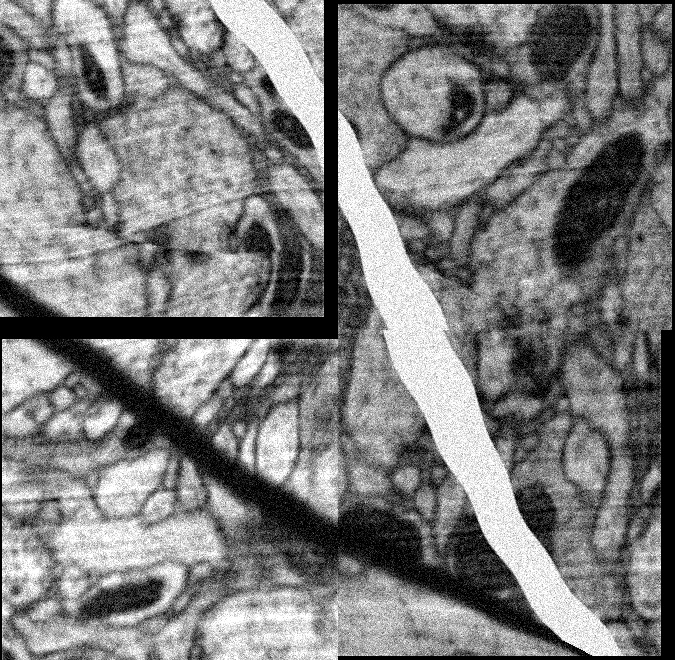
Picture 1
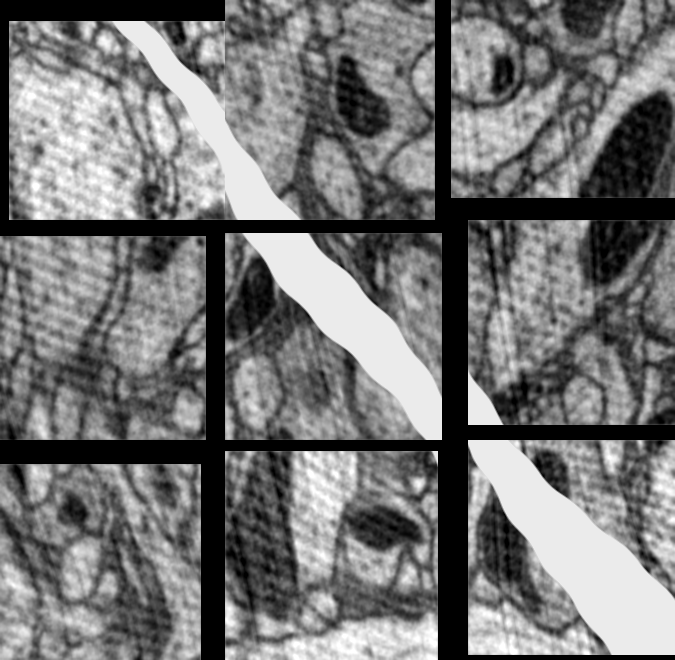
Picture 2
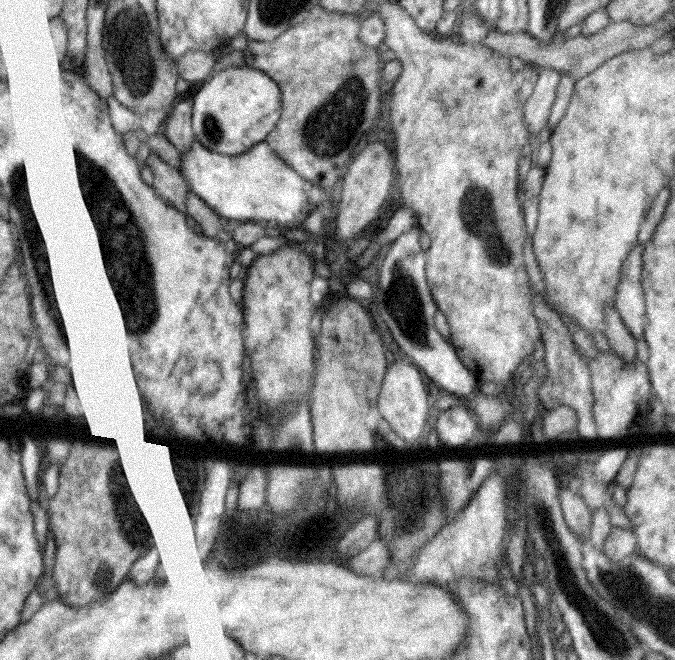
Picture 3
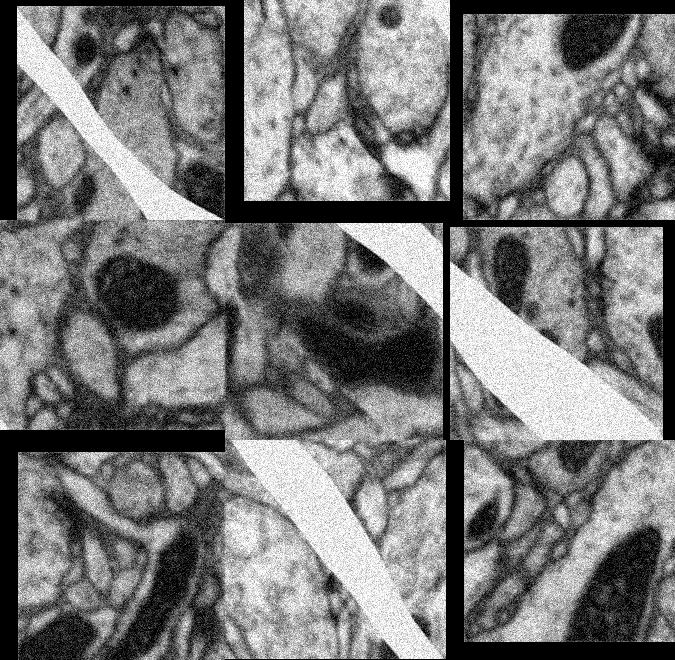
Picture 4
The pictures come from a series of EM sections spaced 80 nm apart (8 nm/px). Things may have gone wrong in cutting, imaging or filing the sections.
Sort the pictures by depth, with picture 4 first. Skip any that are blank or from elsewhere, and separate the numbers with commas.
4, 3, 2, 1

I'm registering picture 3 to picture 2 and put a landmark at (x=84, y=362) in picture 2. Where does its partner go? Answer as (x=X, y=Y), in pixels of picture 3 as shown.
(x=559, y=349)

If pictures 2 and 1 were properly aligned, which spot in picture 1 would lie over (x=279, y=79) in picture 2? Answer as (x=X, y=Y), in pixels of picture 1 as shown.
(x=211, y=112)

